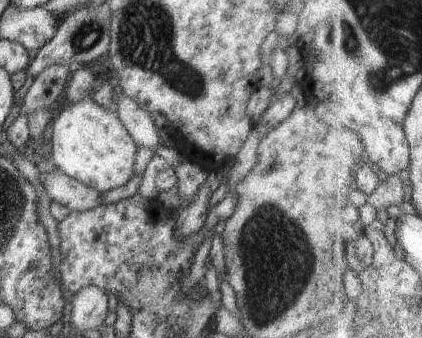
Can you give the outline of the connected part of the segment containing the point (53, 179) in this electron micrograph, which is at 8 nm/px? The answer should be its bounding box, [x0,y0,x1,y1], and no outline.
[38,167,100,212]

